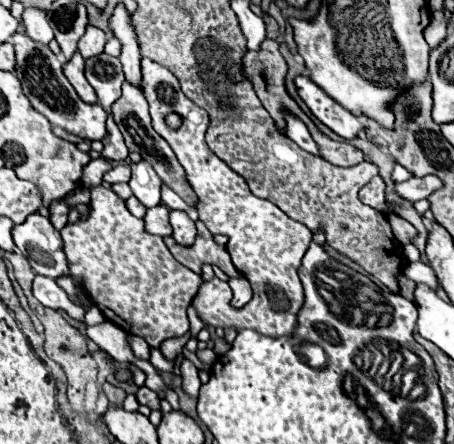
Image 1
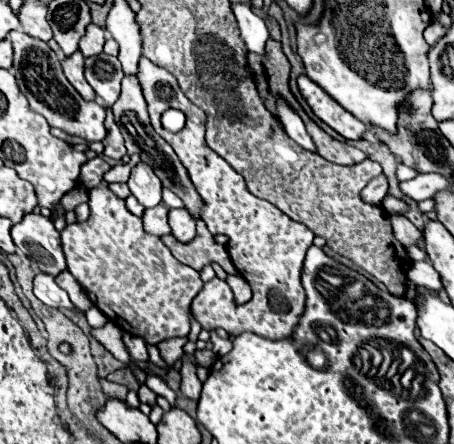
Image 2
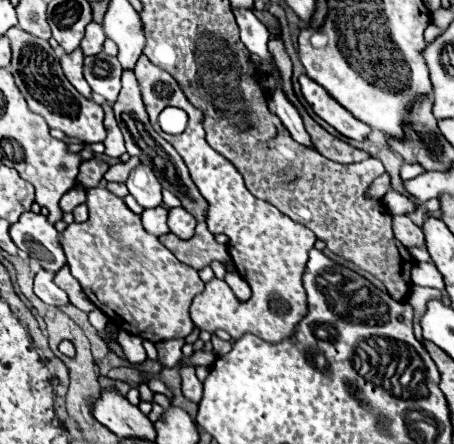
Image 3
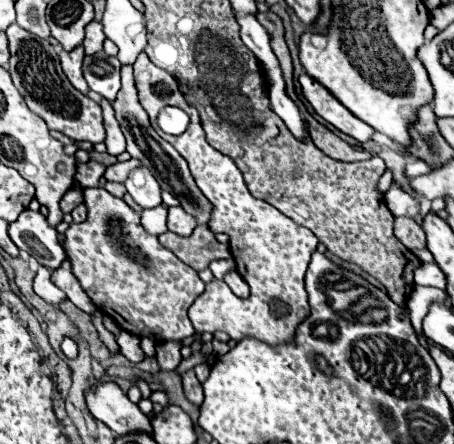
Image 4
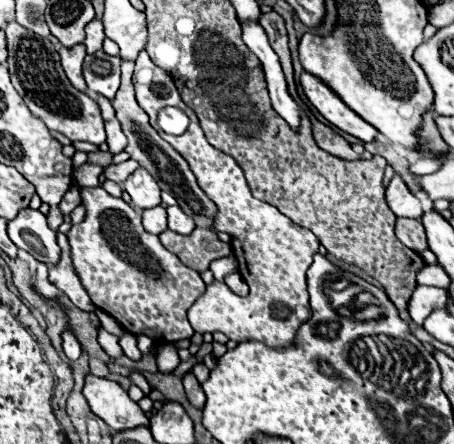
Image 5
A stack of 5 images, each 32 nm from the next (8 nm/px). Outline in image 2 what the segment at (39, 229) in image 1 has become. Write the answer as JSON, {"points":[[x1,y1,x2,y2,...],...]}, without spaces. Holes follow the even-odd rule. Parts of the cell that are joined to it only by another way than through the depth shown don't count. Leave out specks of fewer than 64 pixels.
{"points":[[28,214,22,222,12,226,14,244,38,264,38,270,58,276,66,270,66,258,60,244,60,232,52,220,42,214]]}

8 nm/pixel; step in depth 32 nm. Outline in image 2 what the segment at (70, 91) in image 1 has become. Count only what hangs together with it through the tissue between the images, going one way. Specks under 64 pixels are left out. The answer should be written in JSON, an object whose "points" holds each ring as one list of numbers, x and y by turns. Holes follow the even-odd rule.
{"points":[[22,30,10,32,8,38,14,46,14,66,10,68,10,72,16,76,22,94,30,102,30,108,34,112,42,114,48,120,50,126,62,128,64,132,68,132,72,136,80,136,86,142,104,140,104,136,106,136,106,128,104,128,106,110,96,102,86,102,72,88,72,84,66,80,66,76,62,72,58,56,50,50,50,46,42,40,36,40,36,38,28,36]]}

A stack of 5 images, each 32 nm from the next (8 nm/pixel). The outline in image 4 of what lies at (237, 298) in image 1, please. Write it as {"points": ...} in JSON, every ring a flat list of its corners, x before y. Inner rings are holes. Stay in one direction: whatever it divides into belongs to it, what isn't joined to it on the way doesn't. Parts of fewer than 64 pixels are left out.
{"points":[[236,270,228,272,228,274,224,276,224,282,232,288,232,292,234,292,238,298,248,298,248,296,250,296,250,288,248,288,246,280,244,280]]}

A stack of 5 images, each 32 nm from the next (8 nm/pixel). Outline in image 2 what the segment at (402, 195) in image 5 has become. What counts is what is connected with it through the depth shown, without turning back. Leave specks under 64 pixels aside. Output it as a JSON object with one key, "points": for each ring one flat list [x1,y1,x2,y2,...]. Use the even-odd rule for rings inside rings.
{"points":[[386,196,384,198,384,210,388,212,388,214,400,214,402,210,406,210,408,206,402,202,402,200,398,200,398,198,392,198,392,196]]}

